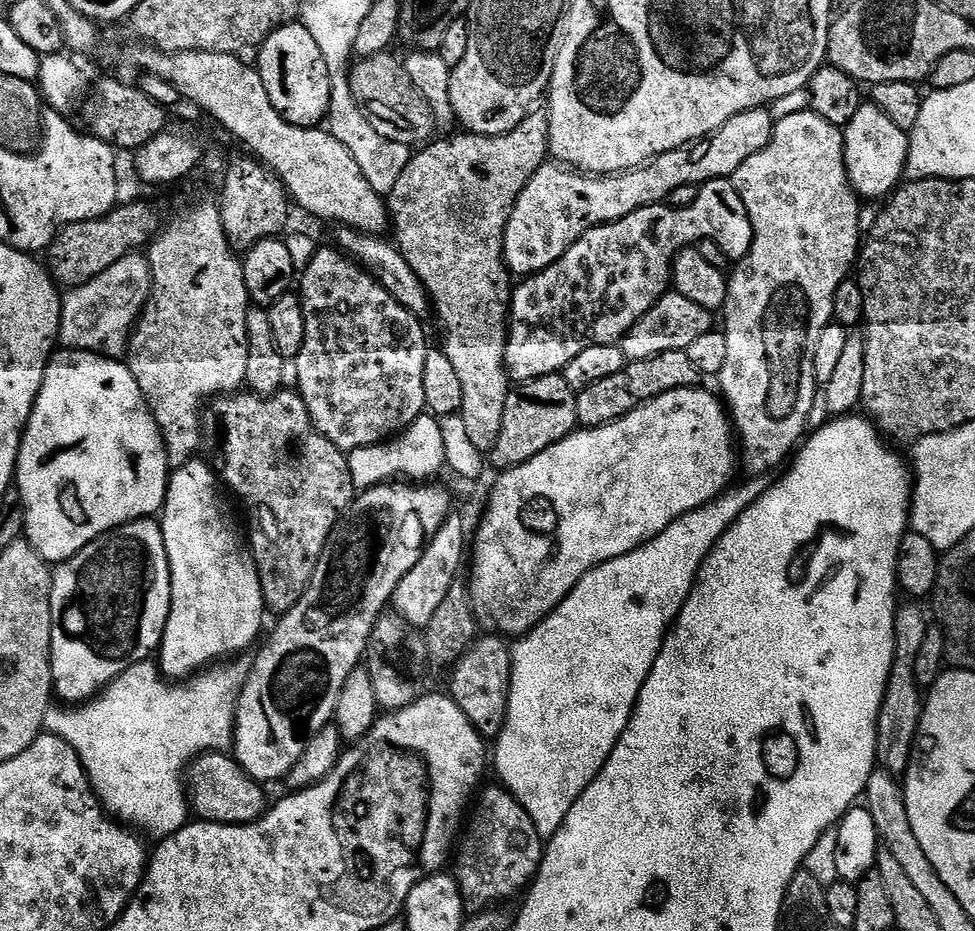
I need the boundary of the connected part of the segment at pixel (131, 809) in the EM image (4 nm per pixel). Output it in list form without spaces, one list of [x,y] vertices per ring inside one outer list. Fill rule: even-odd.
[[[146,659],[113,678],[91,702],[49,708],[44,719],[45,729],[51,735],[62,737],[78,754],[92,791],[109,816],[139,830],[145,837],[172,836],[190,820],[190,800],[184,797],[184,784],[180,781],[184,767],[187,764],[189,767],[203,752],[224,752],[232,747],[236,704],[249,670],[247,663],[236,663],[240,662],[220,662],[187,677],[183,682],[169,682],[159,667],[151,659]]]

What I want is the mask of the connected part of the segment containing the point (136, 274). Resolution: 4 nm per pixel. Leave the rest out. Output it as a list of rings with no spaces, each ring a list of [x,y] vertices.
[[[144,254],[123,256],[98,278],[71,289],[60,305],[59,343],[65,349],[120,358],[127,353],[132,330],[152,293],[152,275]]]

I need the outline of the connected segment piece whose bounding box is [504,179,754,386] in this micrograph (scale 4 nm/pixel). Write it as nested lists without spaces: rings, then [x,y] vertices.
[[[731,179],[711,180],[699,185],[694,202],[685,208],[669,208],[667,203],[637,206],[634,214],[626,214],[613,224],[603,224],[578,238],[558,262],[546,270],[537,272],[519,281],[512,288],[512,303],[508,305],[508,338],[504,343],[504,371],[513,385],[523,385],[528,381],[546,375],[563,373],[569,362],[578,358],[582,350],[590,346],[616,344],[635,326],[638,318],[646,314],[664,297],[670,288],[670,269],[673,260],[682,249],[695,246],[702,239],[712,239],[722,248],[729,261],[738,262],[752,245],[754,230],[738,198],[738,190]]]

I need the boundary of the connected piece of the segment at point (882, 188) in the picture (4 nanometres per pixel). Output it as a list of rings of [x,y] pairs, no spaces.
[[[871,102],[861,103],[858,114],[850,118],[850,122],[842,131],[844,165],[848,171],[848,181],[852,183],[852,191],[857,197],[868,202],[876,202],[872,200],[880,199],[883,201],[891,197],[892,193],[901,187],[906,176],[909,133],[894,126],[894,122],[890,122],[890,118],[886,118],[886,114],[882,114],[882,110],[875,108]]]

